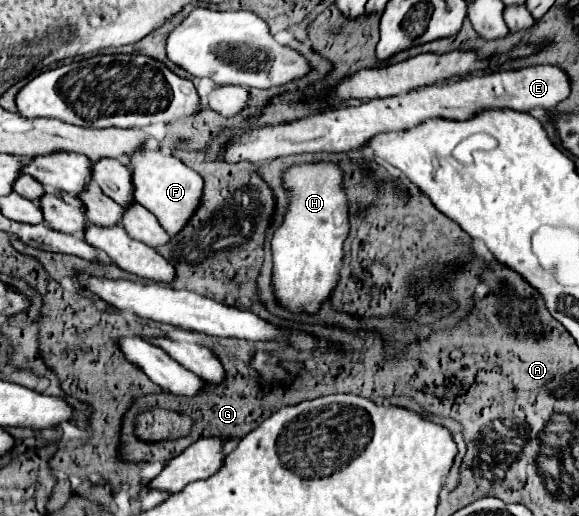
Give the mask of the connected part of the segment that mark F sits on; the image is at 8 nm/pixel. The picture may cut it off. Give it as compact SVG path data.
M136 150L128 154L128 162L132 168L132 186L136 202L150 210L168 234L178 234L192 218L194 210L200 206L204 188L202 178L186 164L182 164L180 158L166 156L162 150Z

